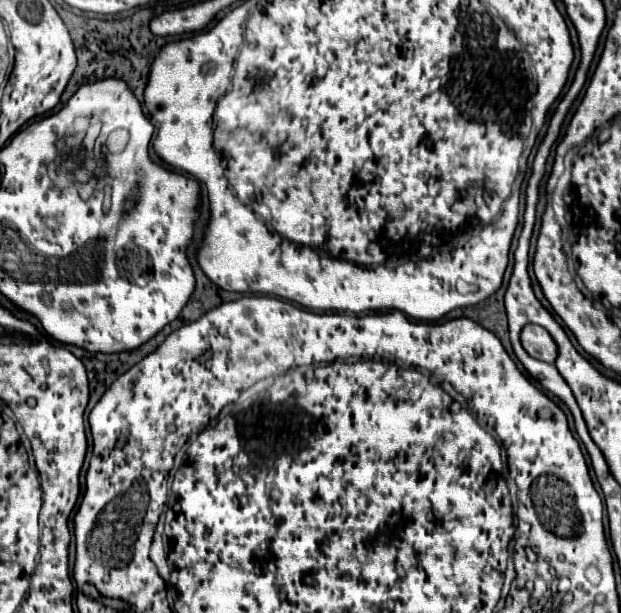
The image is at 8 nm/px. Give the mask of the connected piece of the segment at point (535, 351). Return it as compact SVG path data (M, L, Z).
M526 324L520 332L520 342L524 346L524 350L538 358L538 360L546 360L548 364L554 364L554 352L556 352L556 344L550 338L550 334L536 324Z

